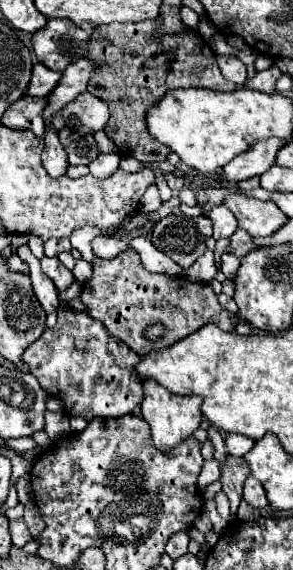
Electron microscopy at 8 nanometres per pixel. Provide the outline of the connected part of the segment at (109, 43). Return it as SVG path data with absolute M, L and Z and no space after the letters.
M158 19L140 23L110 23L96 27L90 37L88 57L102 61L104 65L94 73L88 83L88 91L104 99L110 107L110 121L104 127L106 135L114 141L122 157L134 157L144 163L166 161L170 149L146 131L146 111L172 89L206 87L212 91L234 91L236 85L226 81L218 71L212 49L200 37L198 31L188 29L184 35L154 37Z

